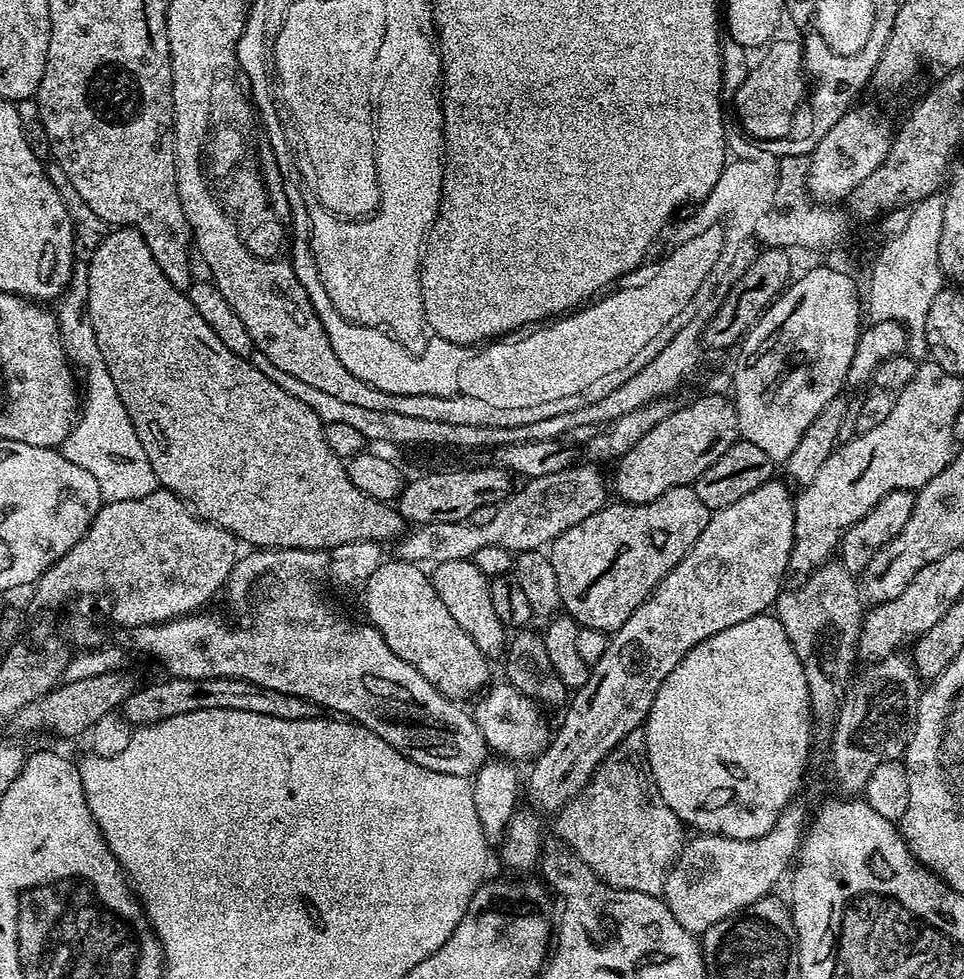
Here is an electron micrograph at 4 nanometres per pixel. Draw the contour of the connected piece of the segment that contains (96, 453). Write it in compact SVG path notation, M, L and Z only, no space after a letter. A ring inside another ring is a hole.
M81 262L75 265L72 280L68 283L68 291L59 297L58 305L55 309L56 326L60 334L60 341L64 344L64 353L68 359L72 361L75 371L82 377L82 407L79 409L76 417L76 425L70 430L70 434L64 439L62 451L66 458L70 458L70 462L74 462L74 466L82 466L82 470L87 470L89 474L94 474L94 482L98 482L100 487L100 499L104 502L125 502L127 499L144 498L152 491L158 488L158 481L154 470L150 466L150 458L146 458L146 450L142 450L142 442L138 442L138 434L134 430L134 422L130 418L130 414L126 414L126 406L122 406L122 398L118 398L118 390L114 386L114 378L110 378L110 370L106 370L106 362L102 358L102 350L98 350L98 337L94 334L94 322L88 313L88 266L87 263Z

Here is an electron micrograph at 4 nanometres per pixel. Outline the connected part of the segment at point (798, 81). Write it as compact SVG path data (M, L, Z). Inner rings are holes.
M799 43L780 44L776 50L765 54L753 63L748 77L738 86L734 94L736 116L747 135L756 142L771 142L791 137L792 123L800 103L806 100L806 73L804 70L804 50Z

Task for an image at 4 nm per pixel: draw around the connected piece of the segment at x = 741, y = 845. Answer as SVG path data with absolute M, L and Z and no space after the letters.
M793 798L780 812L775 827L757 840L693 835L693 840L691 837L683 845L675 863L668 869L662 891L665 906L686 930L702 934L712 924L749 908L773 891L772 887L779 882L784 867L786 872L797 859L805 830L804 804L800 798Z

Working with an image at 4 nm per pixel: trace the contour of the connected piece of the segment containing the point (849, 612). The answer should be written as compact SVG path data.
M836 558L809 573L801 584L803 585L792 590L783 589L776 596L774 615L786 631L787 640L794 646L794 652L803 664L807 678L808 696L812 704L814 706L820 706L820 704L838 706L843 703L853 675L854 662L856 663L858 658L859 633L866 613L863 595L857 586L855 575L846 570L843 561Z

